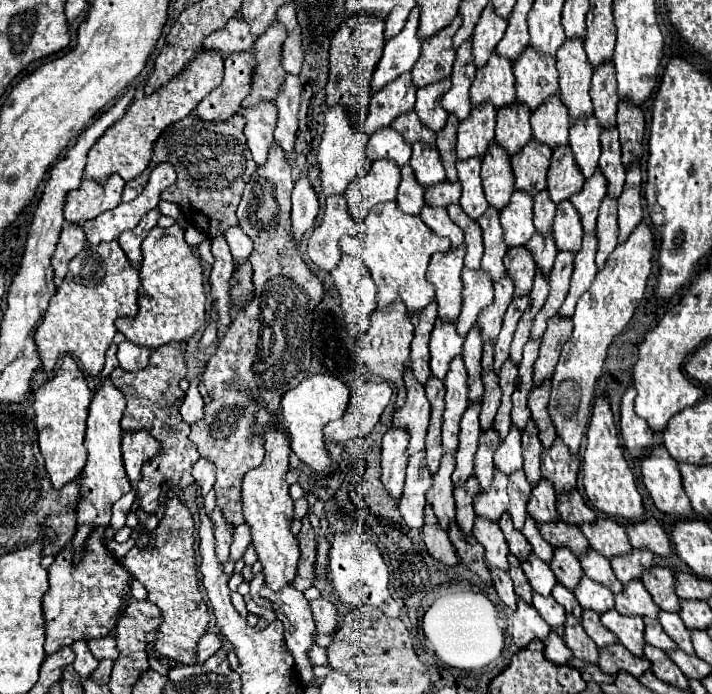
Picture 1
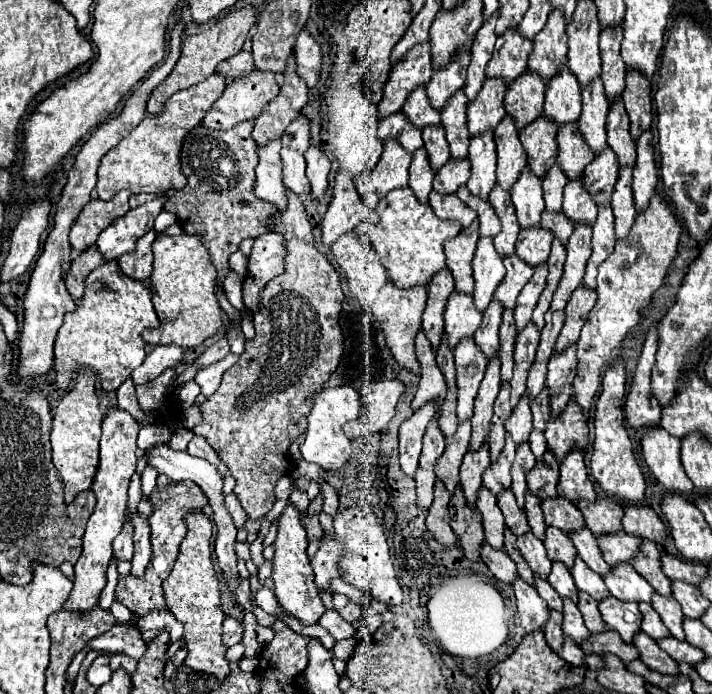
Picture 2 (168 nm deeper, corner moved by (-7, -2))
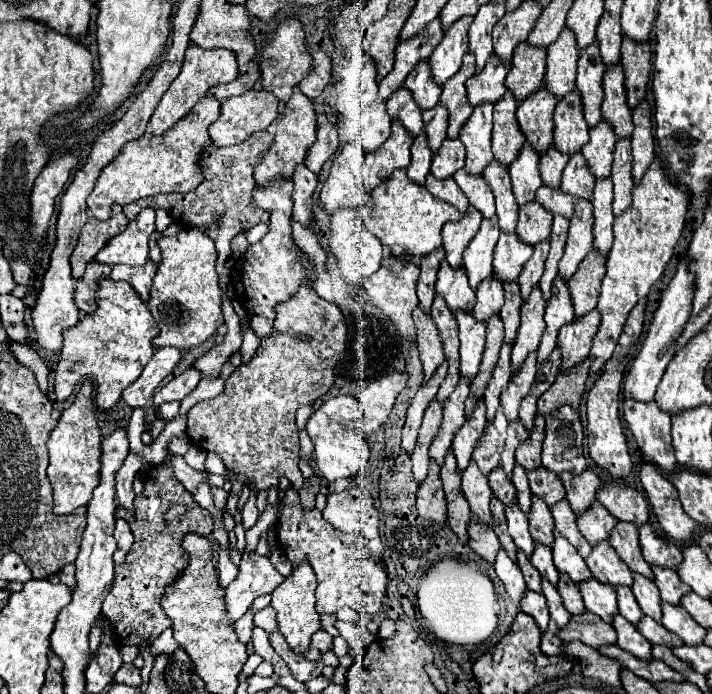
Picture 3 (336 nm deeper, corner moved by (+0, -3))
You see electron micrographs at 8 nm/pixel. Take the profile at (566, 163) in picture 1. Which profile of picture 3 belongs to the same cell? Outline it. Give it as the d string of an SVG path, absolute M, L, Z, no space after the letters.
M577 88L563 96L555 106L555 146L565 154L579 152L589 140L589 126L585 124L581 112L581 96L577 96Z

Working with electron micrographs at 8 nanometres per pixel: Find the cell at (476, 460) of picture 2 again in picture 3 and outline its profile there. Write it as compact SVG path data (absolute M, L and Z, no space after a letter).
M483 400L477 402L477 408L473 410L473 414L463 422L463 426L457 430L457 436L453 438L453 452L455 452L455 458L457 458L457 466L459 466L459 472L463 472L471 460L471 454L483 434L483 428L487 424L487 418L485 418L485 404Z

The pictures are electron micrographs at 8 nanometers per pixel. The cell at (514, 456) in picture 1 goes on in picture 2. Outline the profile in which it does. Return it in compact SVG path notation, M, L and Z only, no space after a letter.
M524 395L520 403L514 407L510 419L506 421L506 435L510 435L512 441L520 445L520 443L528 443L530 433L532 433L532 413L530 413L528 397Z

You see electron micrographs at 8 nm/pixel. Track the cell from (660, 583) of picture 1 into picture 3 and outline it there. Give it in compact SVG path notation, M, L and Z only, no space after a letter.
M617 522L611 536L609 536L611 546L617 550L619 558L633 570L639 572L643 576L647 576L649 580L653 578L651 566L643 560L641 556L641 548L639 548L639 534L637 534L637 526L629 524L629 522Z

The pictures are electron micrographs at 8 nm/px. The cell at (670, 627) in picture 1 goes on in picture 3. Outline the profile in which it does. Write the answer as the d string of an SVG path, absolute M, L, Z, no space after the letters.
M633 574L633 586L631 592L637 600L637 604L641 606L641 610L651 616L655 622L661 622L661 598L659 598L659 590L653 584L653 580L641 576L641 574Z

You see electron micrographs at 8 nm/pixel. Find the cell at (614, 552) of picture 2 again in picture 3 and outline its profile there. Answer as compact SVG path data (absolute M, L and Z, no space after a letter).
M597 500L593 502L593 508L587 508L585 512L577 514L579 532L589 540L589 544L609 540L609 534L615 524L617 524L617 518L611 512L607 512L605 506Z

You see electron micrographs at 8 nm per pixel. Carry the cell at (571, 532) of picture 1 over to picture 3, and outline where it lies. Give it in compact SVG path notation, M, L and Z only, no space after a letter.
M535 468L533 472L529 472L529 484L531 484L531 492L539 498L543 498L549 506L559 502L561 496L565 496L565 488L559 480L559 476L553 476L549 470Z

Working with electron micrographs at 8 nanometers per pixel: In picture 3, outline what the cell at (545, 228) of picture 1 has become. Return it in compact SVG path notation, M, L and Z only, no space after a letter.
M551 144L545 154L541 154L541 178L543 178L543 184L551 186L551 188L557 188L561 184L561 174L563 174L563 168L567 166L569 162L569 156L565 156L563 152L557 152L557 148Z

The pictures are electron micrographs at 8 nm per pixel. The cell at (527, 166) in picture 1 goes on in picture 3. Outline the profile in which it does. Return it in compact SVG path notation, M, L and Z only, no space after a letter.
M543 86L517 108L517 120L525 138L533 148L543 154L553 142L553 108L557 98Z

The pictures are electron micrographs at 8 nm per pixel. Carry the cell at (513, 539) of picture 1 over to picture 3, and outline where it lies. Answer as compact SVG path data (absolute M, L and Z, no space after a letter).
M501 466L493 468L493 472L489 474L489 486L493 490L493 496L497 496L503 504L509 504L509 502L515 500L515 486L505 476L505 472L503 472Z

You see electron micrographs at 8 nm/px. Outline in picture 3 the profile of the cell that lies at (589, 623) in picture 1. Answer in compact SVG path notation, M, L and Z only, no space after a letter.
M559 574L559 582L557 582L557 590L563 598L563 606L571 612L571 614L583 614L585 612L585 604L581 600L579 588L577 584L573 584L573 580L569 580L569 576Z

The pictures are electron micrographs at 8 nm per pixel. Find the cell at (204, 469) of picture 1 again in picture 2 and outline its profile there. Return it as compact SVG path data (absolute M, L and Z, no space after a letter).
M194 437L190 443L188 443L188 451L196 457L202 457L206 461L212 461L212 465L220 465L220 459L216 455L216 451L206 443L204 437Z

